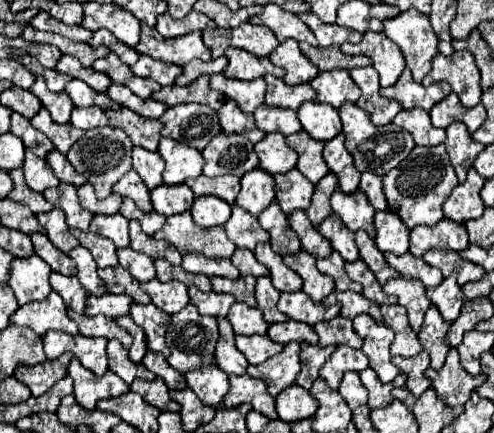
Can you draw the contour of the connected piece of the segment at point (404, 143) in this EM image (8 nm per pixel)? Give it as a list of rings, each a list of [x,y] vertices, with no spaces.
[[[344,102],[338,112],[340,112],[342,124],[344,124],[342,132],[346,136],[346,148],[352,154],[354,166],[358,168],[358,172],[372,172],[372,174],[384,176],[388,170],[398,166],[410,154],[410,150],[416,146],[410,132],[406,132],[394,124],[374,126],[370,122],[370,114],[366,114],[360,106],[356,106],[352,102]]]

